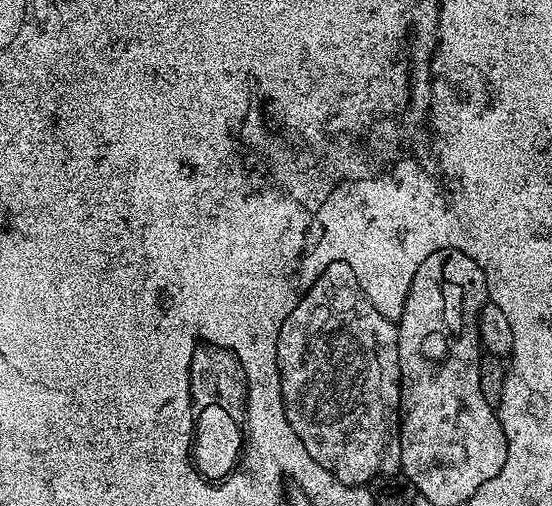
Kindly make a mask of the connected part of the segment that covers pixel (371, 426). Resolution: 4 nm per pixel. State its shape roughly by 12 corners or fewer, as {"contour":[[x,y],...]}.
{"contour":[[331,263],[277,332],[287,423],[345,485],[401,467],[397,326]]}

